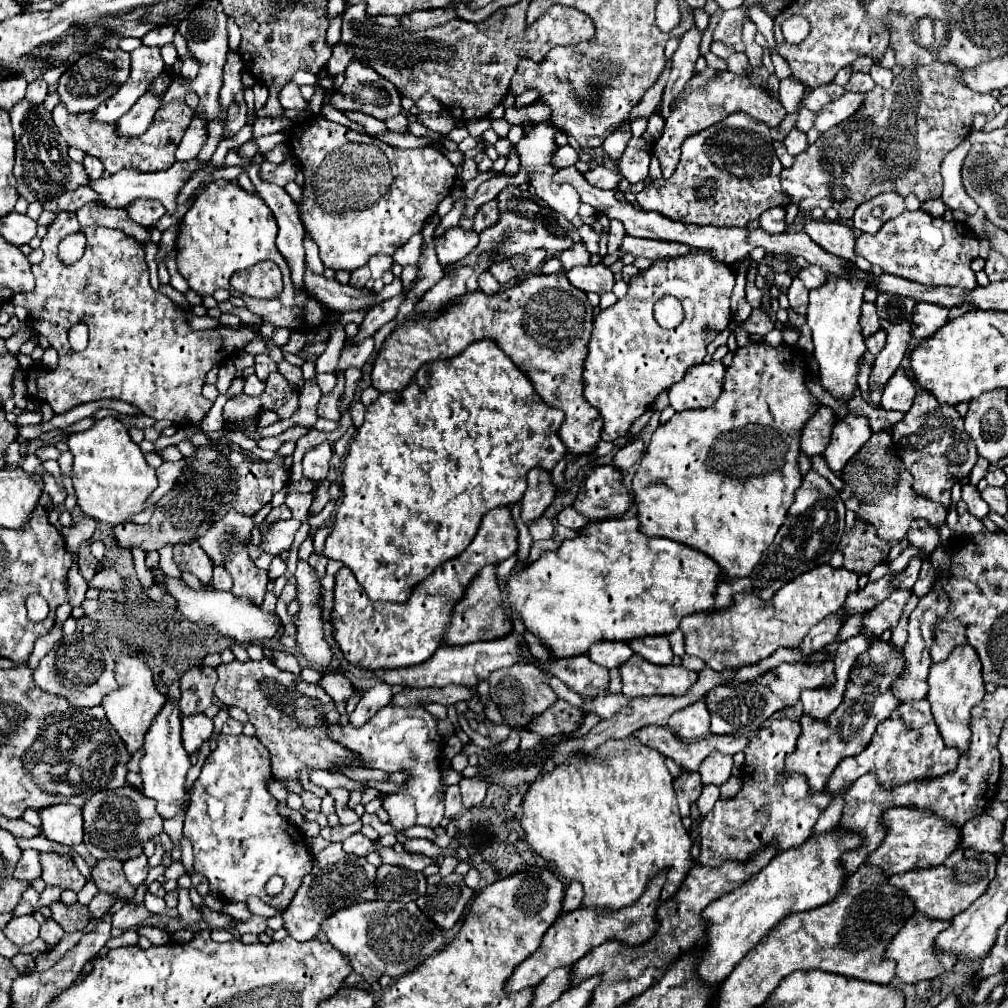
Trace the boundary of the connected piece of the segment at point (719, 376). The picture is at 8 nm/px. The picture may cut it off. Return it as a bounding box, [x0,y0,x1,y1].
[670,361,726,411]

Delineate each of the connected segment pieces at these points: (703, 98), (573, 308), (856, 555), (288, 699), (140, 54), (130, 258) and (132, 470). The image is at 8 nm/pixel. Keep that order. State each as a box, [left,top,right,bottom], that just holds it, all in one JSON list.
[[652,67,786,177],[372,273,602,453],[838,519,890,575],[214,657,356,781],[96,47,164,121],[10,211,254,425],[66,417,158,525]]

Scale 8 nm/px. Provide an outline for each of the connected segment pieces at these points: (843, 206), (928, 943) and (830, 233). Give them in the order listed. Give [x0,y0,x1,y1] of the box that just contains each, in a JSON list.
[[782,61,997,219],[886,913,958,983],[804,219,873,274]]

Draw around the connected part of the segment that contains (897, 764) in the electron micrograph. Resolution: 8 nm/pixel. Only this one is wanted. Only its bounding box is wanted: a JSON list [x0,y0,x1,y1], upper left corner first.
[826,699,960,797]

